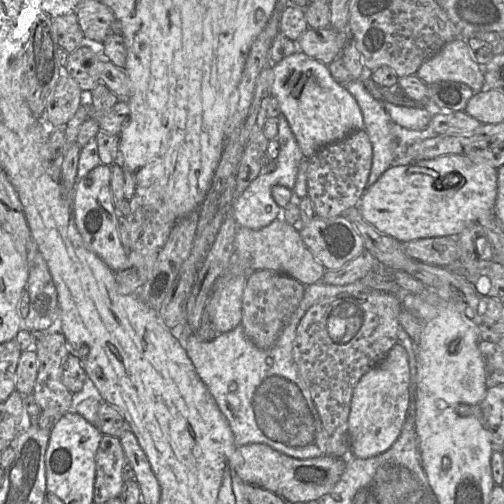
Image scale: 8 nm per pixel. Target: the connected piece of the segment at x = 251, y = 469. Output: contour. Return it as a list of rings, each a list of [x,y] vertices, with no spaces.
[[[262,443],[237,447],[230,458],[230,466],[242,481],[269,490],[292,503],[319,500],[332,491],[345,470],[344,459],[333,456],[296,459]]]

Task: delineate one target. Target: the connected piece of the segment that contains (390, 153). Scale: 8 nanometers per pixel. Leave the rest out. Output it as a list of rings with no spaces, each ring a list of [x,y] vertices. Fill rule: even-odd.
[[[350,80],[341,85],[350,92],[359,105],[363,115],[364,130],[372,144],[372,165],[367,180],[367,187],[370,187],[393,165],[398,154],[403,153],[406,148],[401,148],[393,135],[394,122],[383,104],[368,92],[361,80]]]

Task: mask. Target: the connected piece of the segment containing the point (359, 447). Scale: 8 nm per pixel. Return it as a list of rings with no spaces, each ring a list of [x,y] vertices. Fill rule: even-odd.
[[[395,344],[385,359],[357,383],[348,419],[350,450],[354,457],[371,458],[388,450],[399,437],[409,408],[410,367],[407,351]]]

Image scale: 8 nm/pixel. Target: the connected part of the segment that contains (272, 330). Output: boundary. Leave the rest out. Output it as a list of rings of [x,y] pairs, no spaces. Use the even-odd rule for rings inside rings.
[[[261,269],[246,280],[242,298],[241,326],[248,339],[259,349],[268,349],[277,341],[283,327],[299,306],[306,286],[283,273]]]

